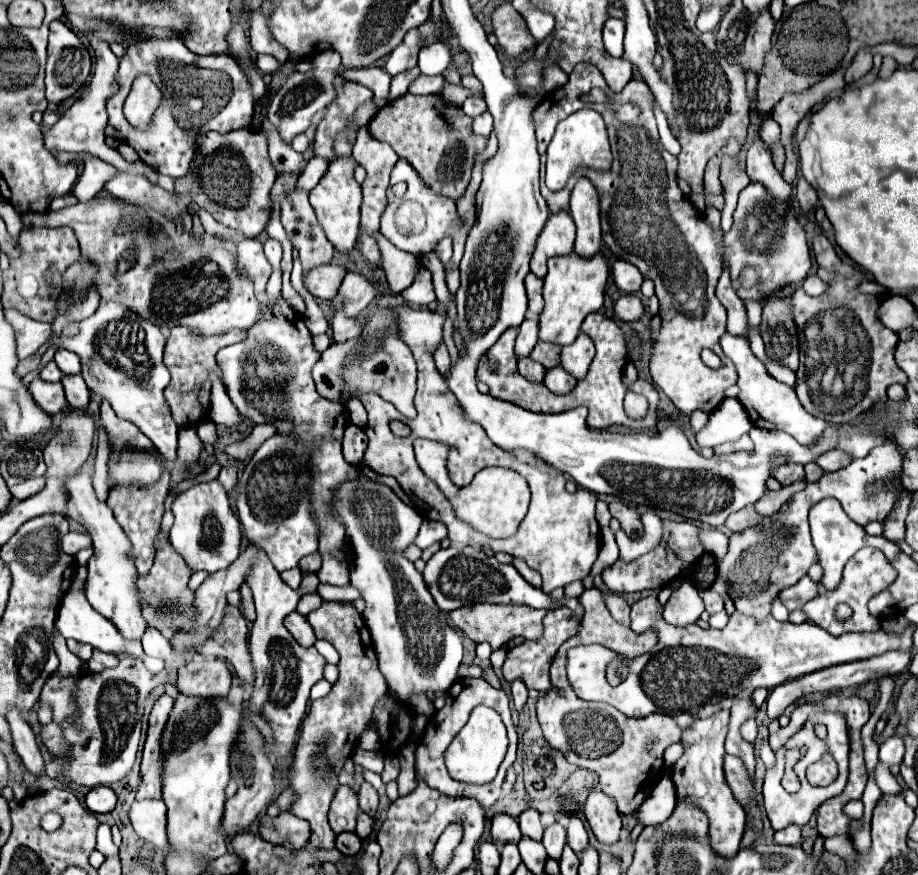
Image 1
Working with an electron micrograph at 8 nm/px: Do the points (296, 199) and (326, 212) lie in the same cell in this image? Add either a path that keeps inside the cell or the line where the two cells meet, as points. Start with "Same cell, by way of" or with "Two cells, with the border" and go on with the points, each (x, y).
Two cells, with the border (310, 191), (309, 202), (313, 206), (315, 214), (327, 235), (327, 240), (334, 246), (335, 250)

